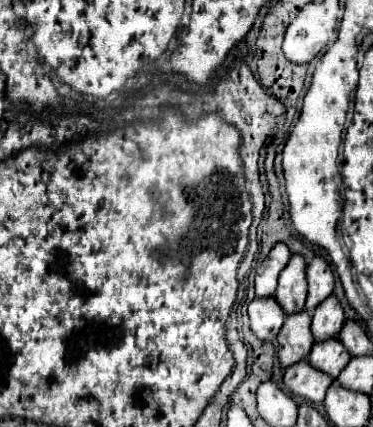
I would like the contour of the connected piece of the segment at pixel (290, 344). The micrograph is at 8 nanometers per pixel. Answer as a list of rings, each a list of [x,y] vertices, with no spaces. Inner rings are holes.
[[[303,310],[303,314],[289,314],[277,334],[277,342],[277,358],[281,368],[305,360],[315,342],[311,334],[311,314],[307,314],[307,310]]]

